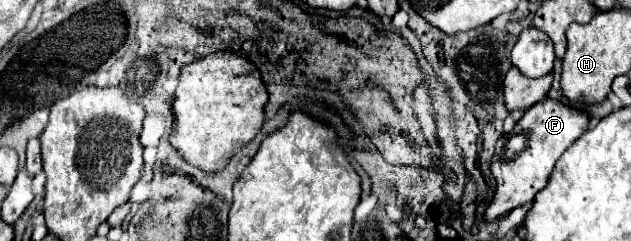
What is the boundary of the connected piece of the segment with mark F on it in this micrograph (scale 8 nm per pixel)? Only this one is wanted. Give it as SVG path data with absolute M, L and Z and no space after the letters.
M546 97L546 99L538 101L536 105L532 105L530 109L526 109L524 117L512 129L512 135L524 135L528 139L524 151L518 153L510 161L494 161L500 157L508 135L504 137L504 141L496 143L496 151L490 161L490 171L492 171L492 177L496 179L496 191L494 191L494 197L488 203L486 211L482 213L482 219L494 221L512 209L530 203L534 199L534 195L546 187L548 177L552 175L552 169L554 169L558 157L568 149L568 145L572 145L582 133L586 133L588 121L590 119L586 113L566 107L560 101L550 99L550 97Z

